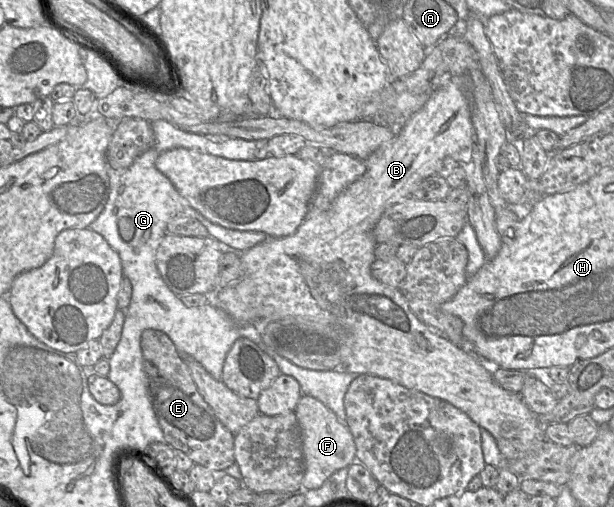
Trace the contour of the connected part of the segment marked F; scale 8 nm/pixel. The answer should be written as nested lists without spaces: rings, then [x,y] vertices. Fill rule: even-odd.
[[[302,395],[295,407],[294,414],[302,432],[305,460],[302,490],[317,489],[321,487],[334,472],[342,468],[348,468],[356,460],[355,442],[346,422],[340,422],[335,413],[313,397]]]

